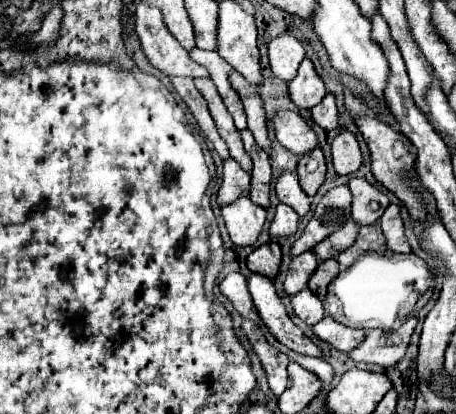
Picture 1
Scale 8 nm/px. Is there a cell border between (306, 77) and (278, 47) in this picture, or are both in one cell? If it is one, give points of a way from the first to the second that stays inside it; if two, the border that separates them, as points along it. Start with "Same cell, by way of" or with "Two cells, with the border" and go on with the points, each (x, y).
Two cells, with the border (288, 83), (293, 78), (295, 78), (299, 66), (301, 65), (301, 62), (306, 58)

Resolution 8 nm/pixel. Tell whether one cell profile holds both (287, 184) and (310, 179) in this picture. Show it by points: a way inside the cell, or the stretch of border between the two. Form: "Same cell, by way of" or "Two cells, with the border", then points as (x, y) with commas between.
Two cells, with the border (296, 173), (301, 188), (303, 189), (303, 192), (305, 192), (305, 194), (307, 194), (307, 196), (310, 196), (312, 199)

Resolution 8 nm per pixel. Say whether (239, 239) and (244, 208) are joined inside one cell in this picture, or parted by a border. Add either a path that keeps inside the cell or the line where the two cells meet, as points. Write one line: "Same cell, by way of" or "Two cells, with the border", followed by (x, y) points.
Same cell, by way of (241, 224)

